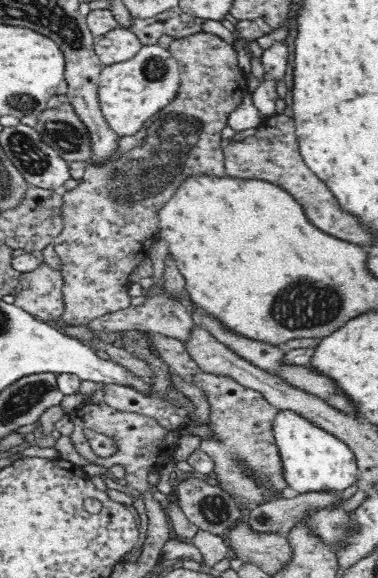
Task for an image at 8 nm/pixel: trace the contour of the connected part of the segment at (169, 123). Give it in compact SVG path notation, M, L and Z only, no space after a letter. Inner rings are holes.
M192 33L174 39L168 52L177 60L180 86L178 94L160 112L146 120L134 136L119 138L119 145L106 164L87 164L82 182L69 191L60 191L63 198L61 217L62 232L52 241L54 252L63 263L63 319L71 325L88 325L91 320L130 306L128 275L142 260L148 258L148 249L160 239L157 212L174 194L174 189L187 176L198 173L224 176L225 162L220 145L222 129L228 126L228 117L242 102L248 91L248 75L240 68L233 45L217 35ZM138 182L154 184L154 190L134 190Z

